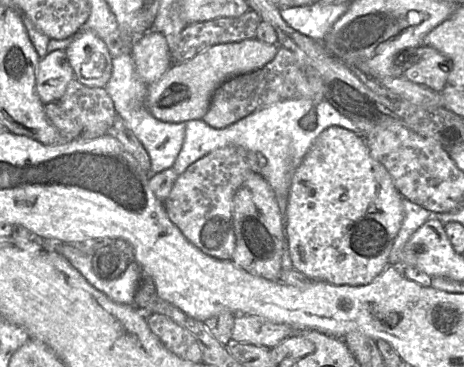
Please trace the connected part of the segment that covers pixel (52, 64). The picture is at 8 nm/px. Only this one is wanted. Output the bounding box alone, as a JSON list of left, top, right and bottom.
[36,50,74,103]

